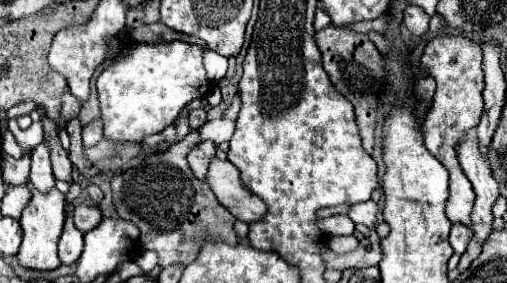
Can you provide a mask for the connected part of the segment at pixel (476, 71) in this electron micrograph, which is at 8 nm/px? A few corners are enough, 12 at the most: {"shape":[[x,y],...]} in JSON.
{"shape":[[457,36],[421,56],[437,82],[425,146],[449,170],[447,214],[471,226],[475,192],[455,146],[483,108],[483,50]]}

